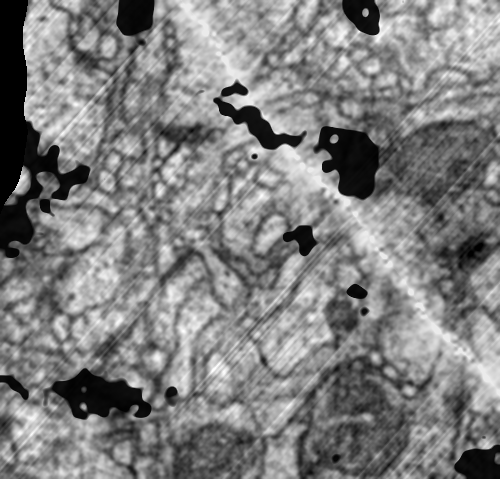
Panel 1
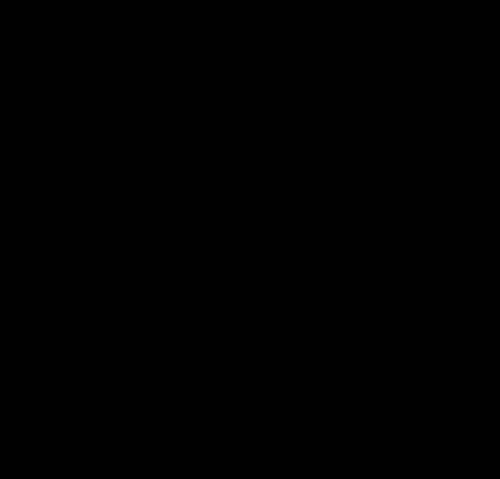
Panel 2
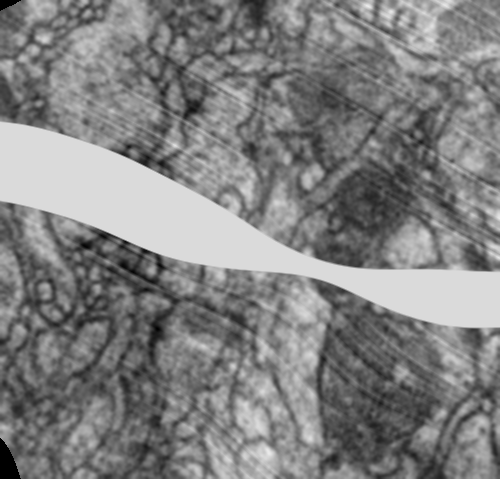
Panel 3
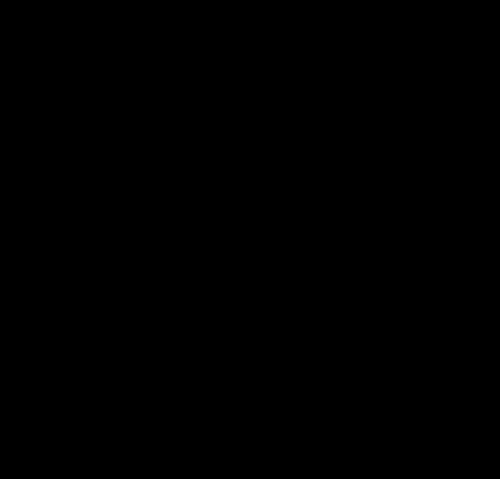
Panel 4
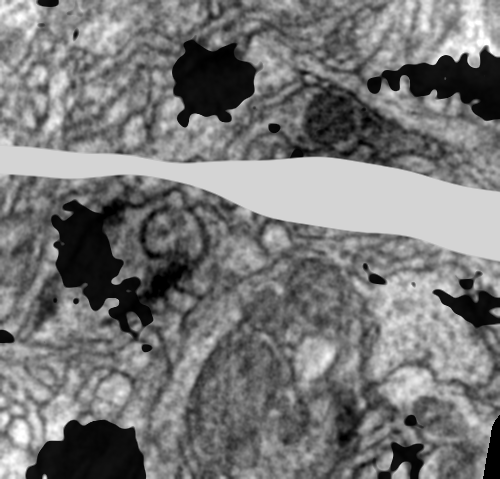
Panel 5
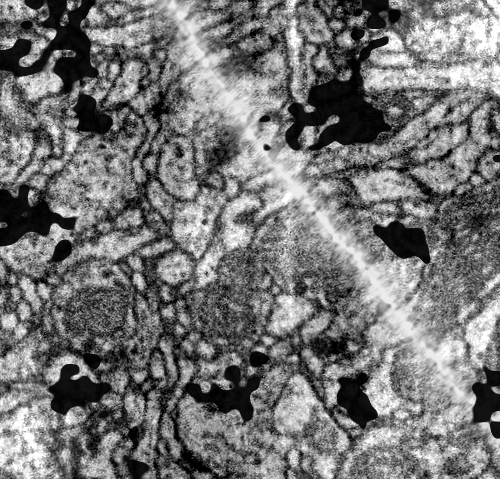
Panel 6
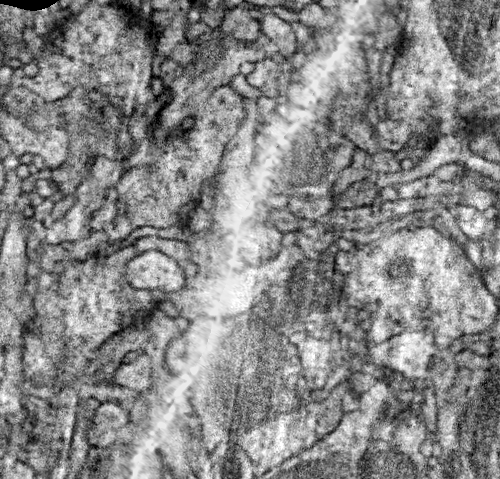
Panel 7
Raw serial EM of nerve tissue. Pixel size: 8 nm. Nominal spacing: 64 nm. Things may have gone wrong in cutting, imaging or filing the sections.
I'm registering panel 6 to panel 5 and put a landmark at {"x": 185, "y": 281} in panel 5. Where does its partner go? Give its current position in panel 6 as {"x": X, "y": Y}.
{"x": 213, "y": 180}

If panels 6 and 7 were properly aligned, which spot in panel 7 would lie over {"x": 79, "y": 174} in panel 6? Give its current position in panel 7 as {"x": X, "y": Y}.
{"x": 151, "y": 174}

